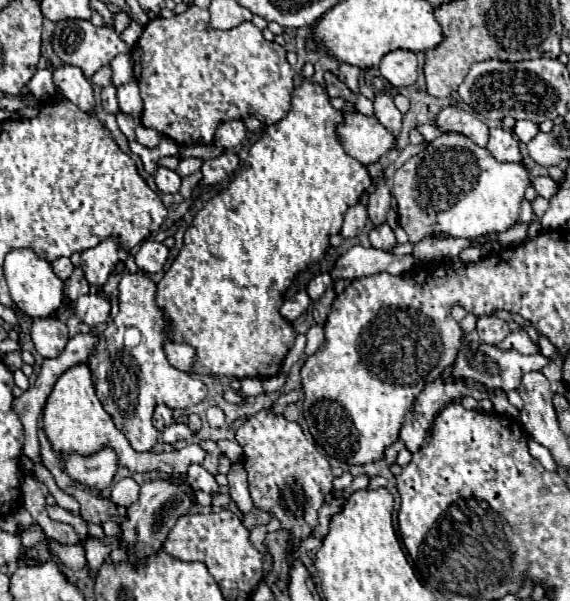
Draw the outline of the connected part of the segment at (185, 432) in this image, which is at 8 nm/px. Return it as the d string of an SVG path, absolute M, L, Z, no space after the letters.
M176 422L160 430L160 438L162 438L164 442L168 442L168 444L174 444L176 440L188 440L188 438L192 438L192 436L194 436L194 434L192 434L192 430L190 430L186 424L176 424Z

